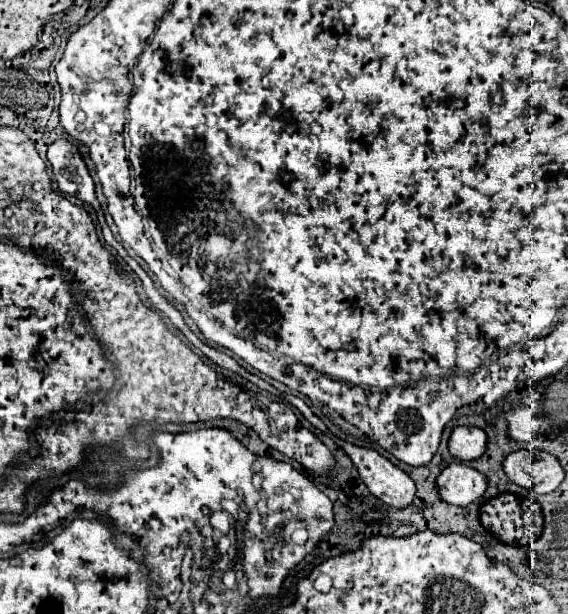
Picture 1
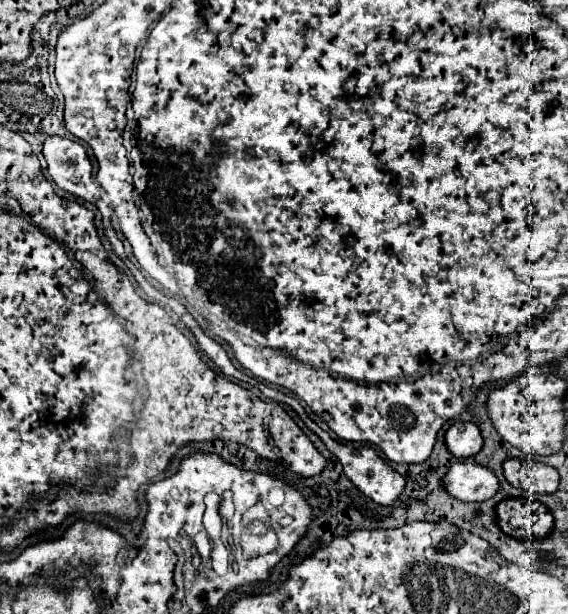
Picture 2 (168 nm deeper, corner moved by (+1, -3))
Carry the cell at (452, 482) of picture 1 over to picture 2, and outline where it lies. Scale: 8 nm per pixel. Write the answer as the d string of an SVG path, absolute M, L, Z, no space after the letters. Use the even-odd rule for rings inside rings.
M457 462L443 478L443 486L449 496L461 502L483 502L495 496L499 482L497 476L485 466L473 462Z

